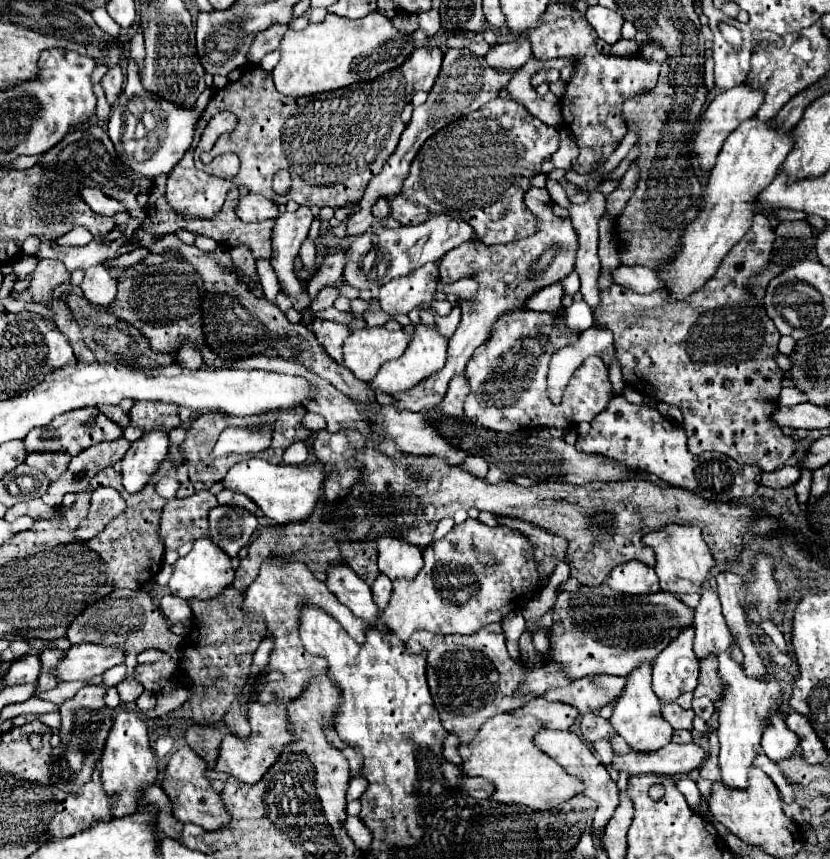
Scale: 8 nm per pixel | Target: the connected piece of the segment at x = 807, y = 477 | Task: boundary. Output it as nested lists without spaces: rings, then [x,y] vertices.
[[[802,471],[800,481],[794,485],[794,491],[796,491],[796,497],[798,497],[798,503],[800,503],[800,505],[804,505],[804,503],[808,501],[810,483],[812,483],[812,471]]]

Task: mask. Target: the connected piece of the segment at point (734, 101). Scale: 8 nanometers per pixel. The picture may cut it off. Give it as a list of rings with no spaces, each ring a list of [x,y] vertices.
[[[738,85],[734,89],[728,89],[728,91],[722,91],[714,97],[714,101],[708,105],[708,109],[704,111],[702,119],[704,123],[698,123],[698,129],[696,129],[696,139],[694,139],[694,153],[698,155],[698,163],[704,171],[710,171],[716,163],[716,157],[726,141],[726,137],[736,131],[740,127],[742,121],[750,119],[756,115],[756,111],[760,109],[764,97],[762,97],[762,89],[750,89],[748,85]]]

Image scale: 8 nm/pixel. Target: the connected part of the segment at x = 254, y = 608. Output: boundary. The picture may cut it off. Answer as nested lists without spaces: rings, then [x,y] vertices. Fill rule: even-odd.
[[[268,559],[262,565],[260,575],[256,577],[256,581],[248,587],[246,601],[244,601],[244,607],[242,607],[246,613],[262,615],[266,619],[268,631],[274,633],[274,651],[270,655],[270,663],[268,665],[272,669],[280,669],[284,673],[282,681],[276,681],[276,683],[268,681],[260,689],[260,697],[258,697],[260,703],[278,703],[278,701],[290,703],[290,701],[298,699],[304,693],[304,689],[306,689],[306,685],[308,685],[308,681],[312,677],[324,675],[328,671],[328,663],[322,657],[314,657],[314,655],[310,655],[302,647],[300,633],[298,633],[298,627],[300,627],[300,607],[302,605],[320,607],[330,617],[334,617],[352,635],[352,639],[356,639],[360,645],[366,643],[366,631],[372,625],[368,621],[364,621],[364,619],[354,617],[354,613],[348,607],[344,607],[328,591],[328,587],[314,577],[314,573],[304,563],[284,561],[284,559]]]

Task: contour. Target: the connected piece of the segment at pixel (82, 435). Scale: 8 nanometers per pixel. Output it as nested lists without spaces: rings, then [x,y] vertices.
[[[86,407],[78,411],[68,411],[66,415],[58,415],[58,419],[52,419],[52,423],[46,427],[34,427],[34,431],[26,435],[24,443],[28,451],[68,451],[70,455],[78,455],[78,451],[84,451],[98,441],[114,441],[122,437],[122,433],[124,429],[108,419],[104,413],[100,413],[96,407]]]

